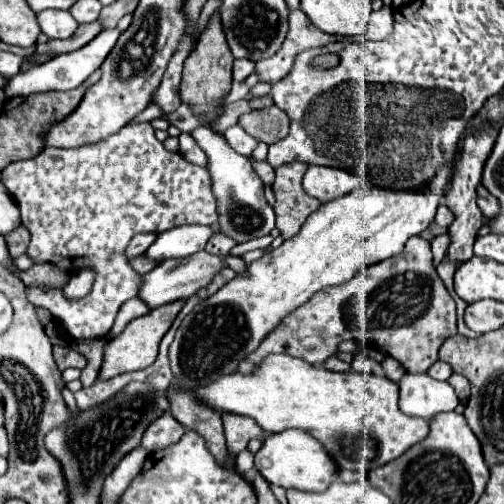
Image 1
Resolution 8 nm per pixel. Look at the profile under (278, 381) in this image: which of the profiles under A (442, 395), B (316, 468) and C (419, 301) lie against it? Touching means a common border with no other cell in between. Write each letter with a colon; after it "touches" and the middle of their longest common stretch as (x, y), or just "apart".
A: touches (403, 411)
B: touches (311, 436)
C: touches (284, 353)

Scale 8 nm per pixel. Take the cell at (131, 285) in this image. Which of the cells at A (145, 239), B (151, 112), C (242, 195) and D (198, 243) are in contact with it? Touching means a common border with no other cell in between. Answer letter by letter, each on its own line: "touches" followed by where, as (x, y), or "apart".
A: touches (131, 239)
B: touches (140, 122)
C: touches (213, 194)
D: touches (187, 224)

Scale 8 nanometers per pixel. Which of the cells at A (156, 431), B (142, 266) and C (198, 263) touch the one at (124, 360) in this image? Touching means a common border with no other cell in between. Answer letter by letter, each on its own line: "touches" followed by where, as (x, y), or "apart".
A: apart
B: apart
C: touches (168, 302)

